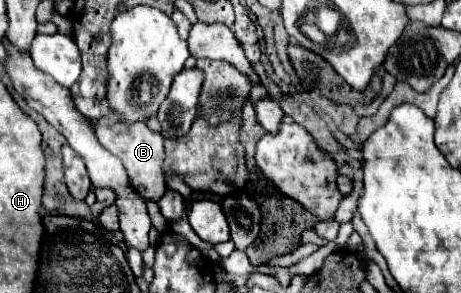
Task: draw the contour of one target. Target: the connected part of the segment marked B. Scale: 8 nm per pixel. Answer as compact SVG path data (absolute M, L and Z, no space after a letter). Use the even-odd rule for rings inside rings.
M114 123L108 127L96 125L96 137L102 147L106 147L110 153L122 159L132 185L140 191L140 195L148 201L158 201L164 191L166 191L166 181L164 181L164 137L160 133L154 133L148 129L146 123L134 123L134 125L124 125L124 123Z

